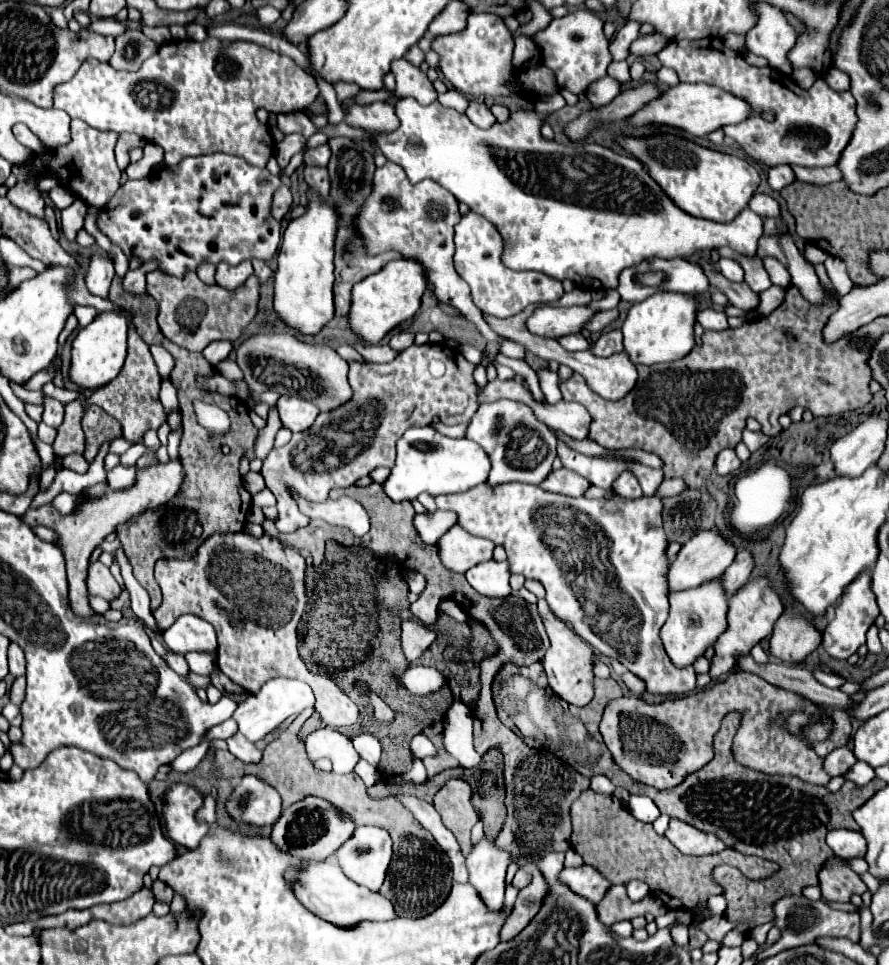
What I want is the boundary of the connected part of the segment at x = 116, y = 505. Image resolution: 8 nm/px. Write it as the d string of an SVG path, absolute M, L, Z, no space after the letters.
M168 460L166 464L158 462L158 464L150 464L148 468L138 470L136 474L136 482L124 490L110 490L106 492L102 498L96 498L96 502L84 502L84 506L80 506L80 514L60 514L52 504L44 504L36 510L28 510L22 520L30 526L50 526L60 534L60 548L64 552L66 558L66 572L68 572L68 584L70 584L70 604L72 610L80 616L92 616L92 608L88 604L88 588L86 588L86 576L88 576L88 546L94 548L104 540L104 536L108 536L110 532L114 532L114 528L126 520L130 520L136 514L142 514L144 510L152 510L162 506L164 502L168 502L170 498L174 498L174 494L180 490L180 484L184 480L184 470L182 470L182 462L176 460Z

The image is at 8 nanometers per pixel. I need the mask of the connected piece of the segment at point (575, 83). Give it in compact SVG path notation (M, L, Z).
M578 10L564 18L554 18L546 30L534 36L534 42L542 48L544 64L556 72L556 80L560 88L566 88L574 94L582 94L588 90L592 82L606 76L610 54L602 26L604 22L598 14L590 10Z

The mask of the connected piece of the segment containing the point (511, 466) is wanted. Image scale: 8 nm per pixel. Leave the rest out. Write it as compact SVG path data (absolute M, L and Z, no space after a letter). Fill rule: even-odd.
M504 398L480 404L468 426L466 438L480 442L480 446L488 452L492 460L492 470L488 476L490 486L504 482L540 484L552 472L552 462L556 458L556 436L546 424L536 420L532 408L524 402Z

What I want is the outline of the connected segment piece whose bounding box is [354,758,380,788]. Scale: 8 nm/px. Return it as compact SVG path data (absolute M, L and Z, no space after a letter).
M360 759L354 772L362 778L367 788L372 787L379 779L380 772L376 767L371 766L366 760Z

